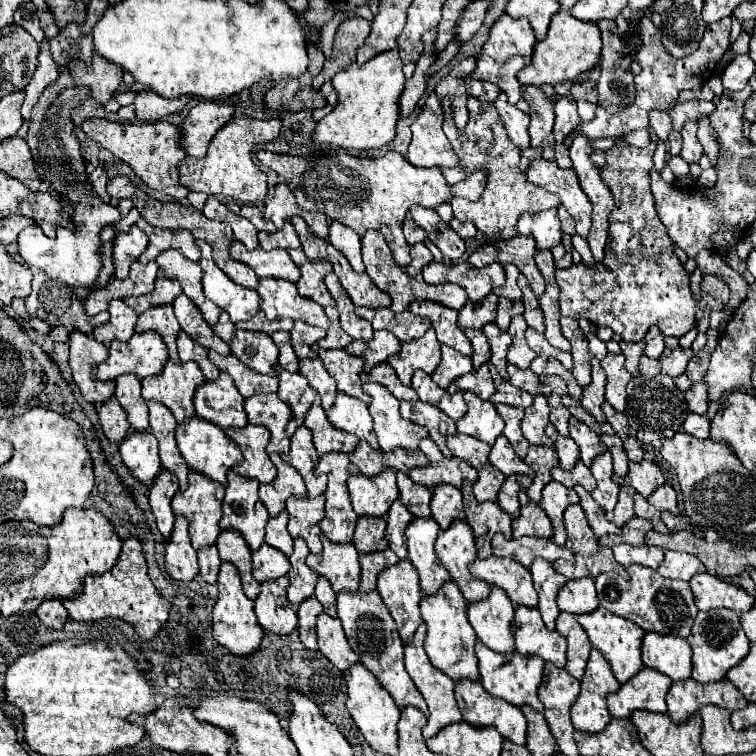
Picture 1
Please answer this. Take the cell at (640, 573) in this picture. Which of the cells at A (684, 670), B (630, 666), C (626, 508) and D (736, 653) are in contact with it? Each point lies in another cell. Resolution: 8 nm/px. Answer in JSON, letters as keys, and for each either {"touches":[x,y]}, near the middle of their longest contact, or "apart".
{"A":{"touches":[666,634]},"B":{"touches":[623,617]},"C":"apart","D":{"touches":[692,624]}}

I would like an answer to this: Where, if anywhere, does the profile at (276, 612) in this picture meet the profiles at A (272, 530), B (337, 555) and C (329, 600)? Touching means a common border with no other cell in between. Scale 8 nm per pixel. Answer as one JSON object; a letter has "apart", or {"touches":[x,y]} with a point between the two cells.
{"A":"apart","B":"apart","C":"apart"}

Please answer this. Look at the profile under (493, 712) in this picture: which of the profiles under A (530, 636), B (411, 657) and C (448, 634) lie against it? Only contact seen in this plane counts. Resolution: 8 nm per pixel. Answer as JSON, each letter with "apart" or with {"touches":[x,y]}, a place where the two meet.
{"A":"apart","B":{"touches":[456,701]},"C":{"touches":[467,679]}}

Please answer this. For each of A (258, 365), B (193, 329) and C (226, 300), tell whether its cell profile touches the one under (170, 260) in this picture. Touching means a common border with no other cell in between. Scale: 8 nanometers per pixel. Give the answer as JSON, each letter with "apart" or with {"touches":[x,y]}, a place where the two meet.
{"A":{"touches":[217,320]},"B":{"touches":[197,308]},"C":{"touches":[203,291]}}

